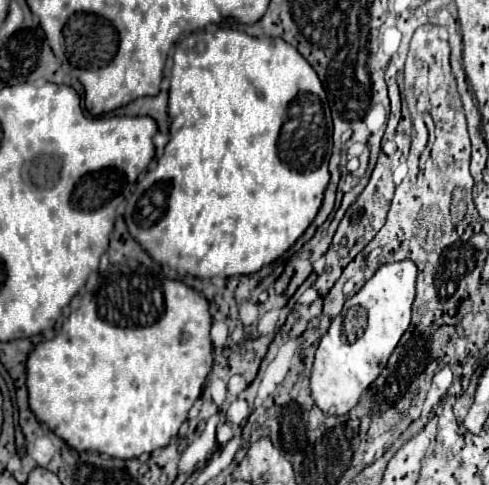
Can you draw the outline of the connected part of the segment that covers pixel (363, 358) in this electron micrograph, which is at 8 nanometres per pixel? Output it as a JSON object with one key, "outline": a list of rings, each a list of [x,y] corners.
{"outline":[[[410,259],[382,265],[372,279],[344,303],[342,313],[330,323],[328,333],[316,349],[310,377],[312,399],[326,415],[346,415],[386,367],[390,353],[410,325],[416,275],[418,267]]]}

